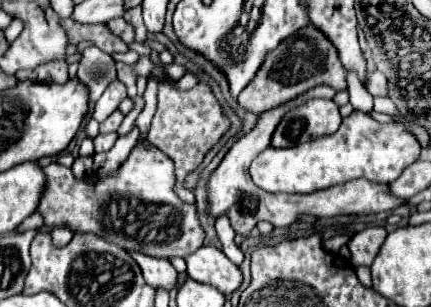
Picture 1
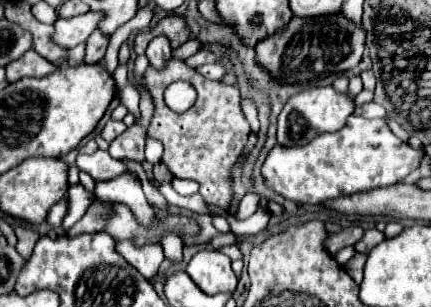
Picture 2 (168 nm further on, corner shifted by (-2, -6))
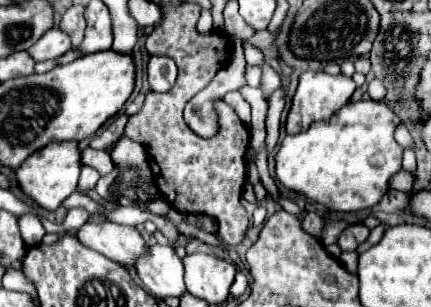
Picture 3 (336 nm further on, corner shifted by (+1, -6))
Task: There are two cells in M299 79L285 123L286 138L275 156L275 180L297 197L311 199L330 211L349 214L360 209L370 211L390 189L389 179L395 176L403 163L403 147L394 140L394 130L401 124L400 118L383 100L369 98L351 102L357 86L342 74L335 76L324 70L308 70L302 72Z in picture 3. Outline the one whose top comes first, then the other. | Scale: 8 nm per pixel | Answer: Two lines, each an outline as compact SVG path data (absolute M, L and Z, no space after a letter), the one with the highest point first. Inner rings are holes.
M308 70L299 77L300 81L292 99L292 107L286 119L286 134L294 135L303 133L317 121L327 121L335 117L338 111L341 111L345 105L351 102L357 86L354 81L340 74L338 76L330 75L324 70Z
M383 100L349 102L338 114L327 121L317 121L303 133L287 135L276 153L276 178L285 189L304 199L311 199L330 211L352 214L351 211L377 206L389 190L389 179L395 176L403 163L403 147L394 140L394 130L401 124L396 113Z

